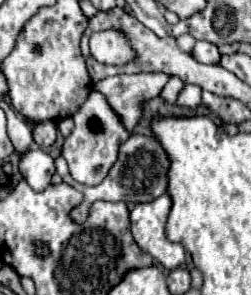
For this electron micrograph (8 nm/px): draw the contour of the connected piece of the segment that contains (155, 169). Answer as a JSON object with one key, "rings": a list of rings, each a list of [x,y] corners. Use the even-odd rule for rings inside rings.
{"rings":[[[130,135],[122,143],[118,161],[114,163],[114,167],[110,169],[106,179],[100,185],[90,187],[90,193],[84,197],[84,201],[70,211],[70,219],[74,223],[82,225],[86,221],[86,217],[88,217],[90,203],[94,199],[102,199],[102,197],[106,201],[124,201],[124,203],[154,201],[162,193],[166,193],[166,189],[168,189],[168,169],[170,169],[170,157],[162,149],[162,145],[160,145],[160,141],[156,137],[152,137],[152,135]],[[102,189],[106,191],[106,195],[102,195],[104,193]]]}

